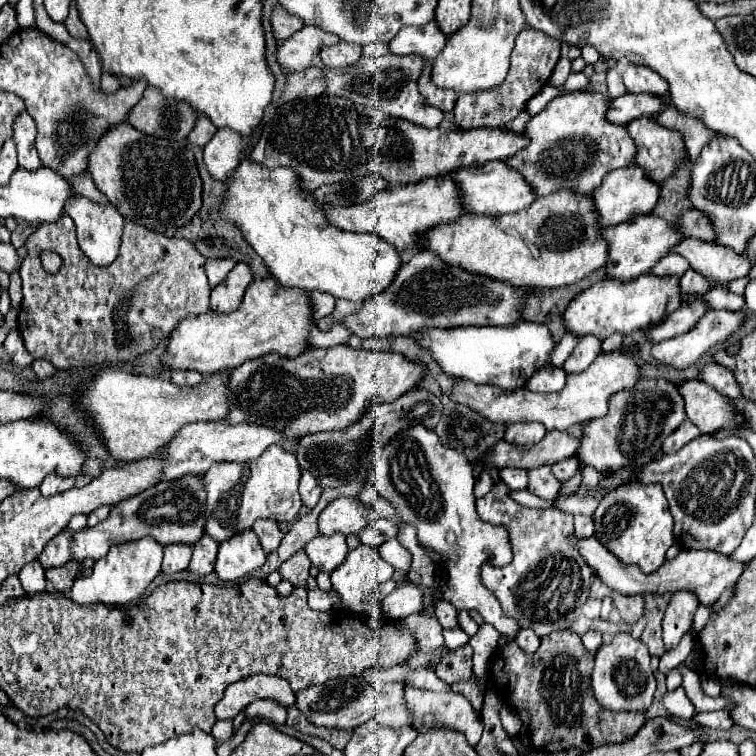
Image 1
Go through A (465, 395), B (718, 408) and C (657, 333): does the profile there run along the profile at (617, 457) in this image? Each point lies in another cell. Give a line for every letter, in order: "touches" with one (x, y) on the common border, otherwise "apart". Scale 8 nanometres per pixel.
A: touches (611, 398)
B: touches (683, 402)
C: apart

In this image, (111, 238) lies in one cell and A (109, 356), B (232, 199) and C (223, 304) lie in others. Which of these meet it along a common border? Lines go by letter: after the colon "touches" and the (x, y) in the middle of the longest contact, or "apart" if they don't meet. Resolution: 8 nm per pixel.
A: touches (82, 250)
B: apart
C: apart

